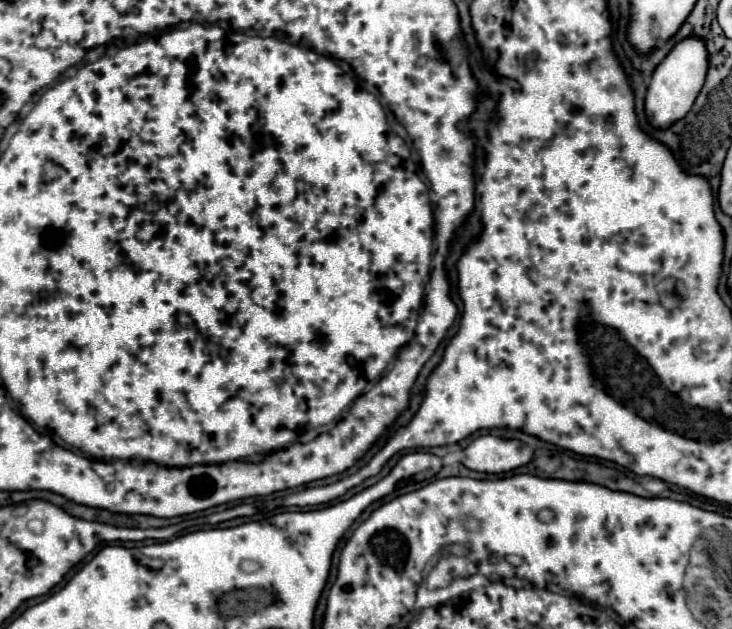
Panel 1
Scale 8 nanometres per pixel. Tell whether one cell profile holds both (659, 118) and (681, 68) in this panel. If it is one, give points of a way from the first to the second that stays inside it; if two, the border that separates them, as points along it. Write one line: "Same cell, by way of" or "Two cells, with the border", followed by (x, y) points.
Same cell, by way of (678, 86)

